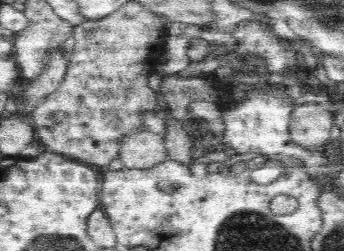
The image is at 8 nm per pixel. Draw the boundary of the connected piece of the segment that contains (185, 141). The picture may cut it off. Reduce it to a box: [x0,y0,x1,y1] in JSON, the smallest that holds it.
[162,110,194,165]

